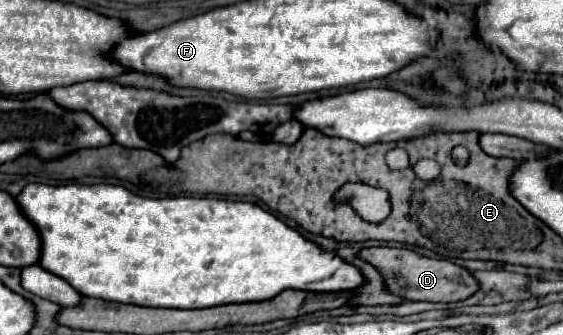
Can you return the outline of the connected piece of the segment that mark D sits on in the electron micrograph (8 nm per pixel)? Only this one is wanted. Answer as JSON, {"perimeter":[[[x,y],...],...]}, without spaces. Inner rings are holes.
{"perimeter":[[[371,247],[361,251],[361,259],[375,265],[387,279],[387,287],[391,293],[407,297],[411,301],[463,301],[479,291],[479,281],[473,273],[461,265],[443,259],[429,259],[409,249],[391,249],[391,247]]]}

